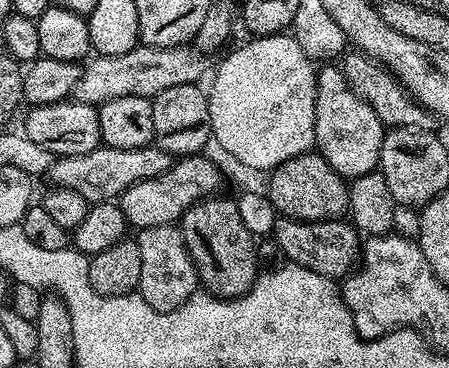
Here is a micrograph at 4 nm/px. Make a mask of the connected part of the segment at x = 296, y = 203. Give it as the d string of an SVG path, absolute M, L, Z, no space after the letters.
M309 150L271 169L266 195L281 217L306 222L339 220L348 212L348 184L320 153Z

